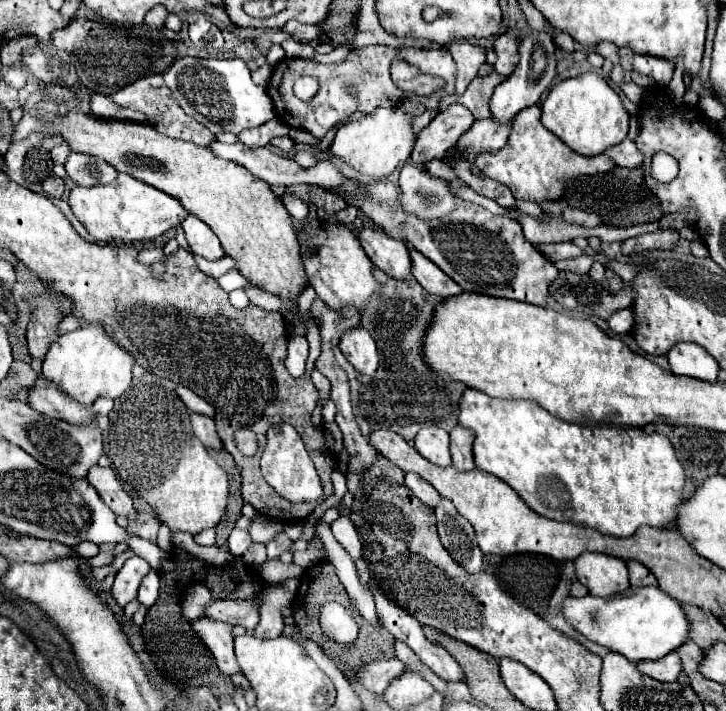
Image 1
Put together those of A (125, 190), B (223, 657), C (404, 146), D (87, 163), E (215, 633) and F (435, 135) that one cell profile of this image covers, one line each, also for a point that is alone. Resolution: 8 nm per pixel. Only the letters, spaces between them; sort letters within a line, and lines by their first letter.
A
B E
C
D
F

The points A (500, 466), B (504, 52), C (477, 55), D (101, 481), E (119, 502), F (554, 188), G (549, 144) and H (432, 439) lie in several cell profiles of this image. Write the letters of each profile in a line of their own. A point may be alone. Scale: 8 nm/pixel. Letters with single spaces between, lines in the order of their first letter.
A
B
C
D E
F G
H

